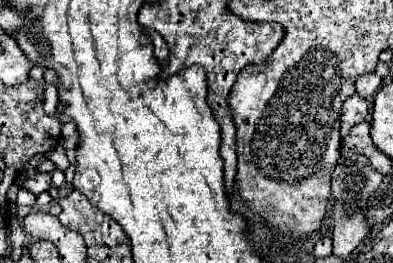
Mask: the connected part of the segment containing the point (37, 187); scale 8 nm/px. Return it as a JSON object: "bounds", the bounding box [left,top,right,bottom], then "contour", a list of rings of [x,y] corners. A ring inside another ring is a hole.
{"bounds":[26,171,52,195],"contour":[[[48,171],[48,173],[36,173],[34,177],[28,177],[28,179],[26,179],[26,187],[28,187],[34,195],[40,195],[42,191],[48,191],[50,179],[52,179],[52,171]]]}

